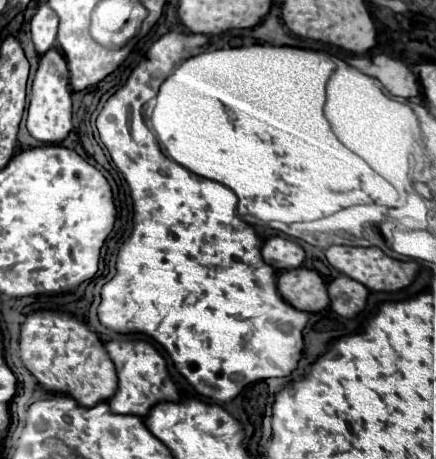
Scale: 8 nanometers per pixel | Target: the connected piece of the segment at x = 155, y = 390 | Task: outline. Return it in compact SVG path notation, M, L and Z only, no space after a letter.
M140 339L108 341L106 351L108 351L110 359L114 361L116 373L118 373L118 389L116 389L114 397L108 401L112 413L144 417L144 415L148 415L152 405L156 405L160 401L178 401L180 399L178 389L168 373L164 357L148 341L140 341Z

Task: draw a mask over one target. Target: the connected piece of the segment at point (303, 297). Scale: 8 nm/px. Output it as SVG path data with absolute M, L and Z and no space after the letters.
M306 267L294 271L282 271L278 277L278 291L292 307L300 311L322 311L330 299L326 293L326 283L322 277Z

